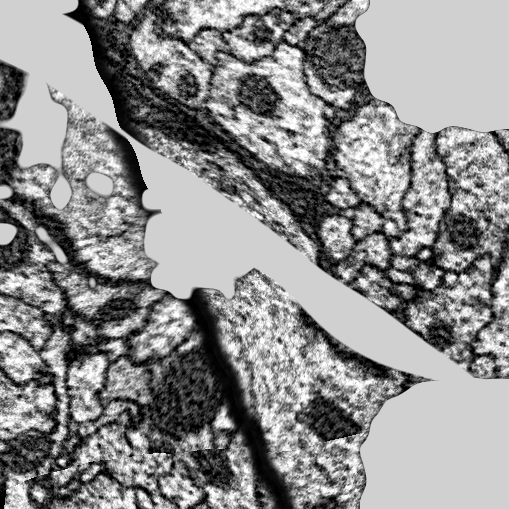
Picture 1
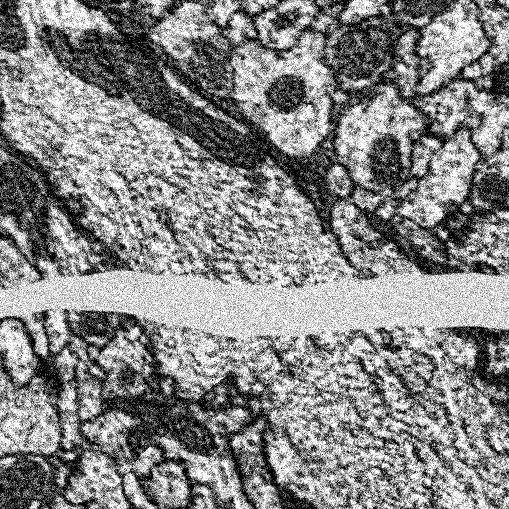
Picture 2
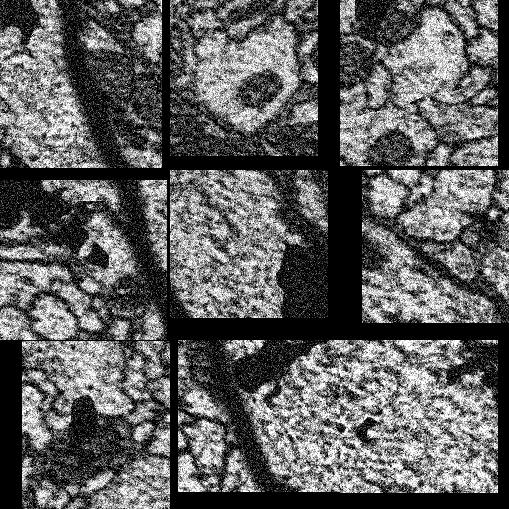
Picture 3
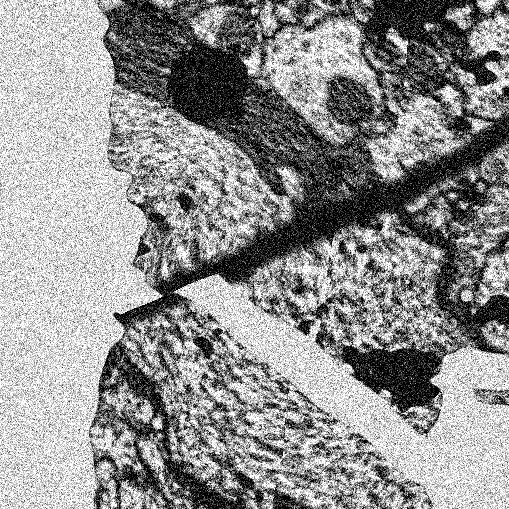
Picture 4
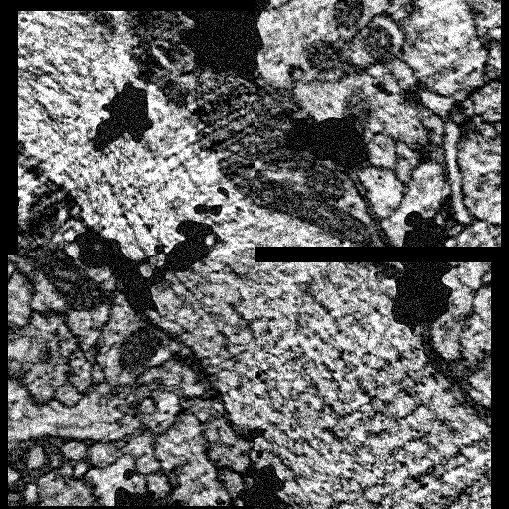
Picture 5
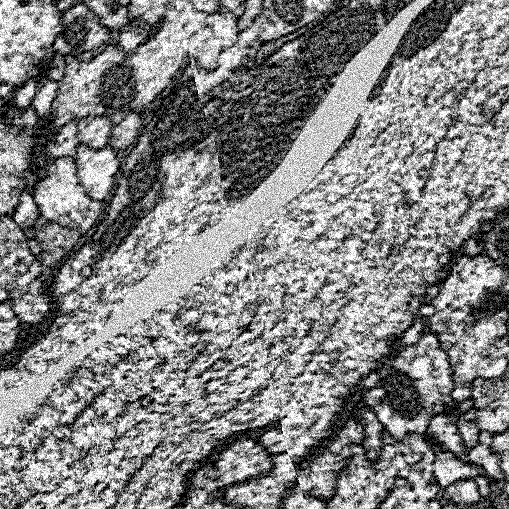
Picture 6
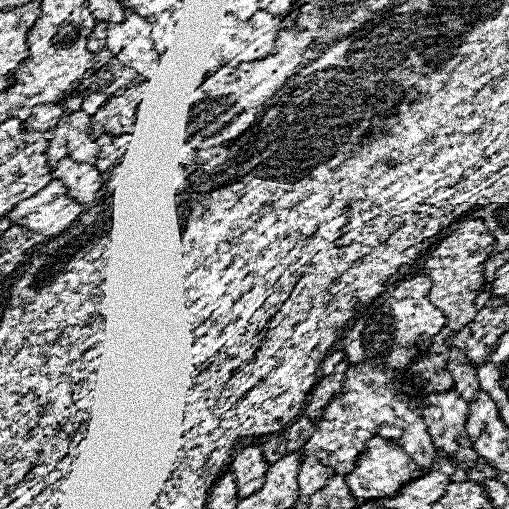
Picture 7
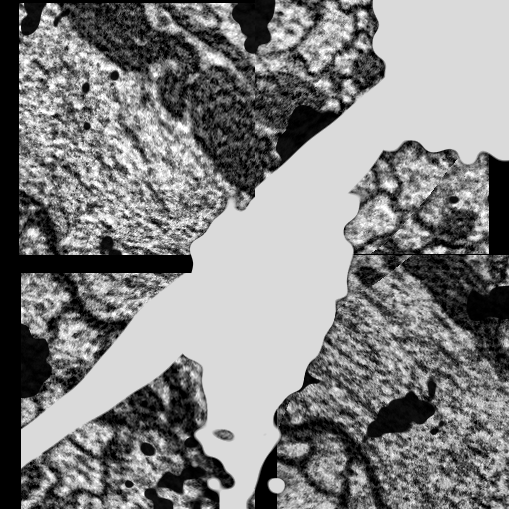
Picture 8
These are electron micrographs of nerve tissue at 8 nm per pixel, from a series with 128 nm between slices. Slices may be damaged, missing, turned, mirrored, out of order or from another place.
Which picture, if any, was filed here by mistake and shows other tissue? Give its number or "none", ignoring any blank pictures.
none

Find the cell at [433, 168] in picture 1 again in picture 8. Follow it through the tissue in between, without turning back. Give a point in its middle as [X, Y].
[410, 236]

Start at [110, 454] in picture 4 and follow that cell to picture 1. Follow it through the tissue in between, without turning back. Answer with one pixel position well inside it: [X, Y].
[225, 464]

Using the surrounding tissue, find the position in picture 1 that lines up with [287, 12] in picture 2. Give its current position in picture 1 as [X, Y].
[264, 17]

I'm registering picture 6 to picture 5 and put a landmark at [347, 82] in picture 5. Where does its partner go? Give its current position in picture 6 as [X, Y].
[117, 62]

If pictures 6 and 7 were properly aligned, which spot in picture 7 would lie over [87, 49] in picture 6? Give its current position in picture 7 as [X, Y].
[118, 85]

